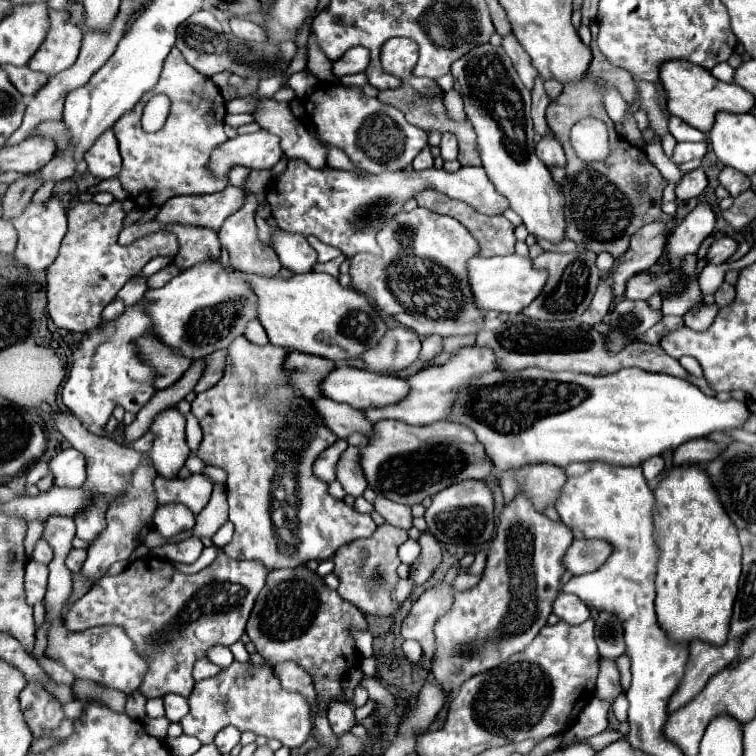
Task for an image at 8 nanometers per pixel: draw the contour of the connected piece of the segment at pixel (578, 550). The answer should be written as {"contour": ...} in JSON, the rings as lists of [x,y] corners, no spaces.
{"contour":[[[573,540],[565,556],[565,568],[575,576],[587,574],[601,568],[609,556],[611,544],[607,544],[605,540]]]}

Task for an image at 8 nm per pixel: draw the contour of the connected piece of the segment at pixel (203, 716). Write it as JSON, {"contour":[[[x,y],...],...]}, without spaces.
{"contour":[[[233,662],[229,668],[223,668],[221,674],[197,682],[189,696],[189,706],[189,714],[181,720],[183,732],[197,736],[203,744],[213,742],[221,728],[235,726],[241,732],[251,730],[257,736],[275,738],[287,748],[297,748],[307,740],[313,728],[311,704],[307,698],[299,692],[285,690],[279,678],[267,672],[267,666],[255,666],[251,662]]]}

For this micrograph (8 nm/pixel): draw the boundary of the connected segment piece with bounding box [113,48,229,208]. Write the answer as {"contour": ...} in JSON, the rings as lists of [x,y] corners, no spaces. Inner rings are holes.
{"contour":[[[173,48],[163,64],[159,84],[155,84],[151,92],[143,94],[143,100],[139,100],[139,104],[113,126],[123,158],[123,168],[117,176],[123,188],[129,190],[131,198],[145,208],[161,206],[169,198],[181,194],[211,194],[223,190],[229,178],[223,176],[223,180],[215,180],[215,176],[207,172],[207,152],[213,152],[219,144],[227,141],[224,118],[225,100],[219,88],[209,78],[195,72],[187,60],[183,60],[183,54]],[[155,94],[169,96],[171,112],[161,130],[147,134],[143,132],[139,118],[147,100]]]}

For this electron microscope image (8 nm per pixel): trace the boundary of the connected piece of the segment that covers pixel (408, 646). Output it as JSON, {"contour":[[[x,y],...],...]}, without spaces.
{"contour":[[[405,640],[403,646],[401,646],[401,650],[403,650],[403,656],[405,656],[407,662],[411,662],[411,664],[419,662],[419,658],[421,658],[421,646],[419,646],[419,642]]]}

